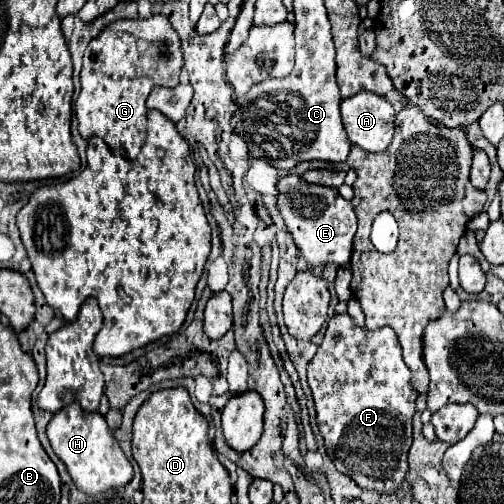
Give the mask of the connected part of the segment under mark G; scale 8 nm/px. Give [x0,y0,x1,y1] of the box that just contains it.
[76,14,182,160]

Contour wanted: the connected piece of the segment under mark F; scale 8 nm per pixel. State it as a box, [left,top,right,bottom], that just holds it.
[308,314,418,492]

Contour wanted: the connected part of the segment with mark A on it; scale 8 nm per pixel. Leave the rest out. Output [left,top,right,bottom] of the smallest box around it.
[340,92,396,152]

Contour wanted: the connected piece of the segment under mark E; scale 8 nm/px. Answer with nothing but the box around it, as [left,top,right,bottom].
[278,174,356,268]

